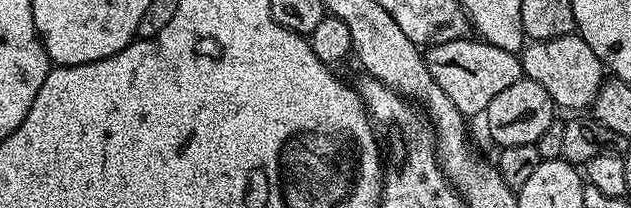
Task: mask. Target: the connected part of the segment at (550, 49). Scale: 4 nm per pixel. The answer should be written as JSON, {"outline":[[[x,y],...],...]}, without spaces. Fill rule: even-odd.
{"outline":[[[578,32],[561,35],[557,39],[549,39],[548,41],[531,41],[524,47],[523,53],[521,52],[521,60],[523,76],[533,79],[533,83],[541,83],[541,87],[545,87],[545,91],[549,91],[553,103],[560,110],[586,110],[594,103],[597,91],[603,86],[605,80],[605,70],[602,63],[597,59],[597,55],[593,55],[593,47],[589,47],[589,43],[585,43],[585,39],[580,37]]]}

